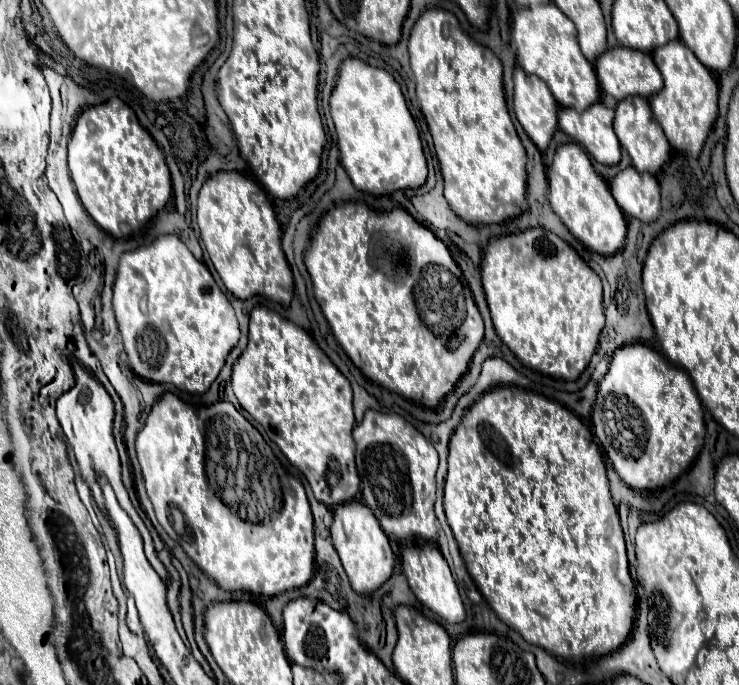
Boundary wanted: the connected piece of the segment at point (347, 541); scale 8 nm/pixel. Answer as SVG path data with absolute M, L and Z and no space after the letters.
M344 502L334 512L332 524L332 542L336 552L340 554L342 566L350 578L350 584L360 594L370 594L380 588L392 574L394 568L394 552L386 534L382 532L374 512L362 502Z

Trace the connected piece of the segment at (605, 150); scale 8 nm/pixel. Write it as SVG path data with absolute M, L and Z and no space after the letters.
M602 102L592 104L584 112L578 112L574 108L560 108L558 110L558 128L562 132L566 132L570 138L574 138L578 144L582 144L594 160L608 164L608 166L618 164L620 162L620 142L616 140L616 134L612 130L612 112L614 110Z

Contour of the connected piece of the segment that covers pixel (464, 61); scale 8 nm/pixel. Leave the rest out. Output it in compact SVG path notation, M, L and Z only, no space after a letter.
M430 8L416 20L410 42L410 64L416 78L416 94L422 114L434 138L440 172L444 176L444 196L452 210L470 224L500 224L524 212L526 206L526 152L516 134L502 90L502 64L496 54L472 40L452 12Z

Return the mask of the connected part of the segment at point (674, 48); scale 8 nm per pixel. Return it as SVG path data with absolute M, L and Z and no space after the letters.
M672 40L656 48L652 58L664 78L664 88L656 96L650 96L654 120L662 126L672 148L690 156L698 156L718 114L716 78L704 64L700 64L700 60L682 40Z

